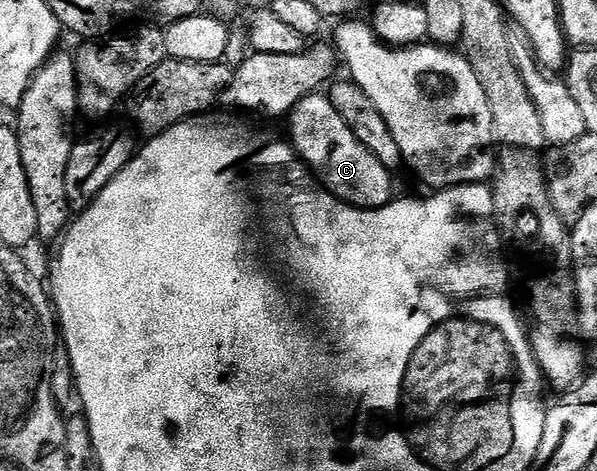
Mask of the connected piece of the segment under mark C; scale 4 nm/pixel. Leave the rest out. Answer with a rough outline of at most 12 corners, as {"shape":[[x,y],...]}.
{"shape":[[327,93],[287,115],[301,162],[360,210],[393,201],[393,175]]}

